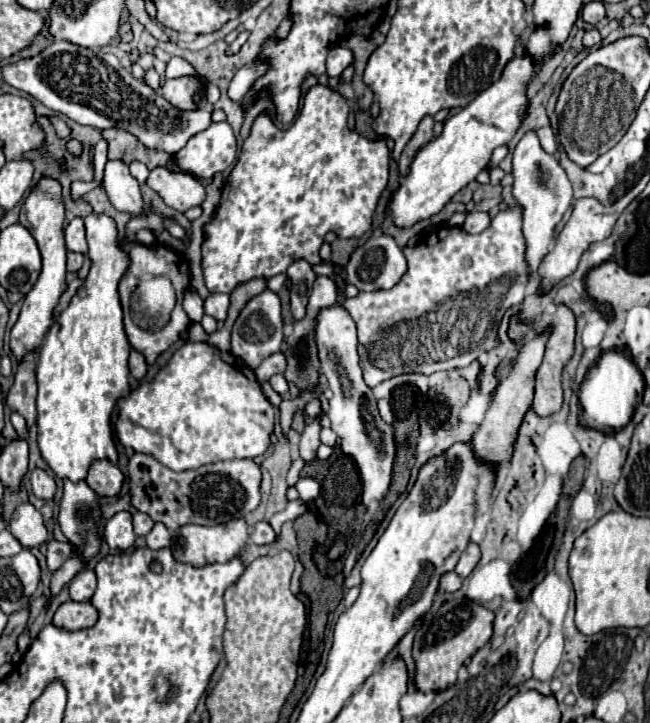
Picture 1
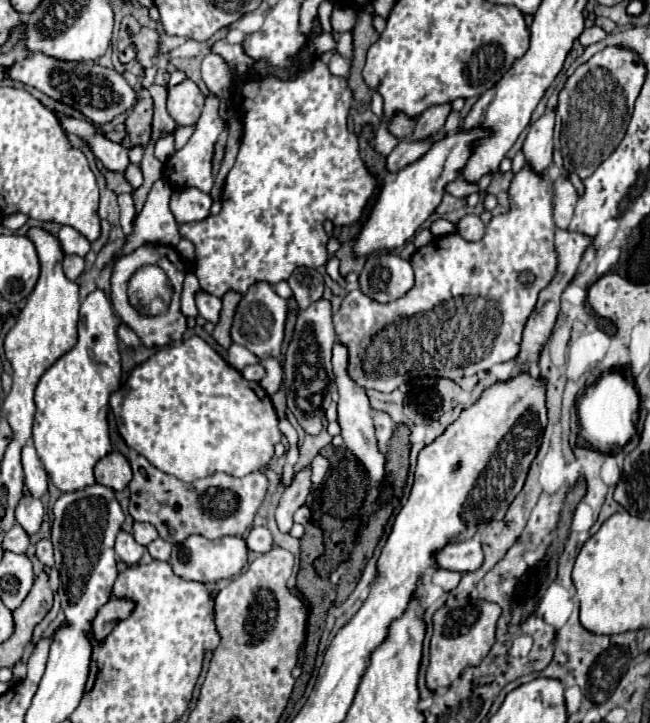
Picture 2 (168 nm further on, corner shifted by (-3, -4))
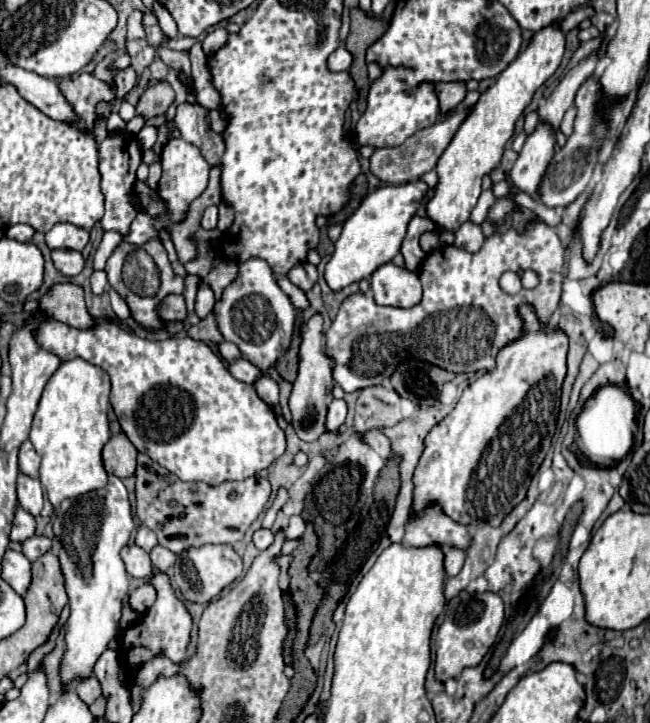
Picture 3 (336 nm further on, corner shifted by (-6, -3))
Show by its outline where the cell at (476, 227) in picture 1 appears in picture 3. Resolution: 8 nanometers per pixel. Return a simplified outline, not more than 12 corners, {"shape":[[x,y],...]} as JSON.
{"shape":[[466,221],[454,245],[476,253],[484,243],[480,225]]}

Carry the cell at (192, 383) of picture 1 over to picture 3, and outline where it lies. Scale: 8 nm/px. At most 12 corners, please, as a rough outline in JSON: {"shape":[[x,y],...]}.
{"shape":[[54,319],[34,339],[110,375],[140,453],[242,481],[286,449],[206,343]]}

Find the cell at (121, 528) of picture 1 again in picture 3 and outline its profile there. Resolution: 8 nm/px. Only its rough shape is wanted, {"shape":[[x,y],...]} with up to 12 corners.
{"shape":[[126,545],[120,555],[130,577],[152,577],[144,549]]}

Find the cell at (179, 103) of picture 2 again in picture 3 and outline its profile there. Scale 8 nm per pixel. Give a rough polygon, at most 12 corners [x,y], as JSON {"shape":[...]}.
{"shape":[[178,105],[174,125],[200,149],[220,163],[224,139],[210,129],[202,105]]}

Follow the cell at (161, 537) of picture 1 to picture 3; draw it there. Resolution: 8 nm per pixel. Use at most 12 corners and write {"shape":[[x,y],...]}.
{"shape":[[156,545],[150,551],[154,567],[170,573],[176,555],[166,547]]}

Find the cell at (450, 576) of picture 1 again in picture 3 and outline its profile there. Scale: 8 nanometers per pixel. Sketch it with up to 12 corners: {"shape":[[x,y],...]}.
{"shape":[[446,547],[446,575],[454,577],[464,565],[466,551]]}

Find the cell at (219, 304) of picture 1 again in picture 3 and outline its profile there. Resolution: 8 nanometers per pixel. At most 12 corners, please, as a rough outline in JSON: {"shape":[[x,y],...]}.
{"shape":[[208,285],[196,295],[196,315],[200,319],[212,311],[216,299]]}

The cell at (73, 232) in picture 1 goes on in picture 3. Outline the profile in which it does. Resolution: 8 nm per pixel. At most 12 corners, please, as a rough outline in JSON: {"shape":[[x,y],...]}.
{"shape":[[58,223],[46,233],[50,249],[82,251],[88,231]]}

